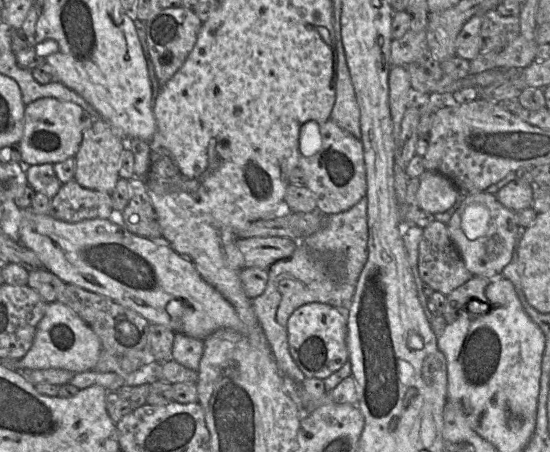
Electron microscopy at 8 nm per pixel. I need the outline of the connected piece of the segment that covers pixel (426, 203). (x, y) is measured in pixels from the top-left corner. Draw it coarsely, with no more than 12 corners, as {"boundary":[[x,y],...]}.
{"boundary":[[428,170],[417,191],[421,210],[433,215],[455,207],[462,192]]}

